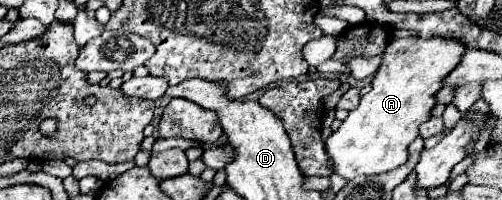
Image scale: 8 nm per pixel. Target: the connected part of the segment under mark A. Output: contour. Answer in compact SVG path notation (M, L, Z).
M407 37L407 39L389 41L389 45L385 47L381 67L379 67L377 75L373 77L371 91L361 97L359 107L349 111L349 115L341 123L341 127L335 133L331 133L325 141L325 151L327 151L329 159L333 161L333 173L347 181L353 181L359 175L365 175L365 177L379 175L379 173L387 173L387 171L403 165L407 161L409 145L419 135L417 133L419 125L431 117L431 109L437 103L433 95L441 89L443 77L459 63L463 53L465 53L463 43L453 41L453 39L451 41L441 39L441 37L435 37L435 39Z

